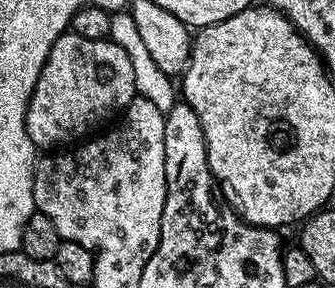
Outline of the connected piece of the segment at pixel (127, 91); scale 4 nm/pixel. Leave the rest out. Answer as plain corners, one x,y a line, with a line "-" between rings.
73,32
61,34
48,52
48,60
36,80
36,88
32,88
26,112
26,131
34,147
42,149
43,146
43,151
69,147
93,135
97,131
94,129
101,122
109,123
115,116
121,115
137,92
132,60
128,60
128,52
124,52
120,44
110,41
109,37
89,39

